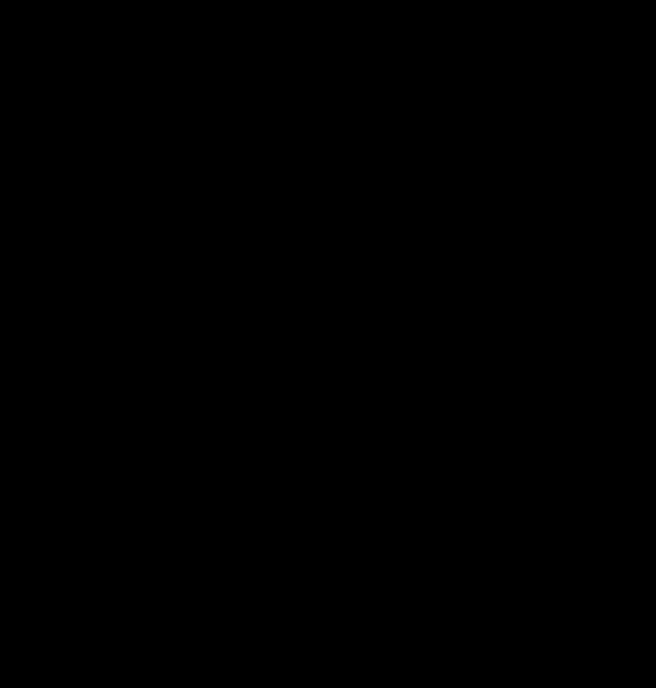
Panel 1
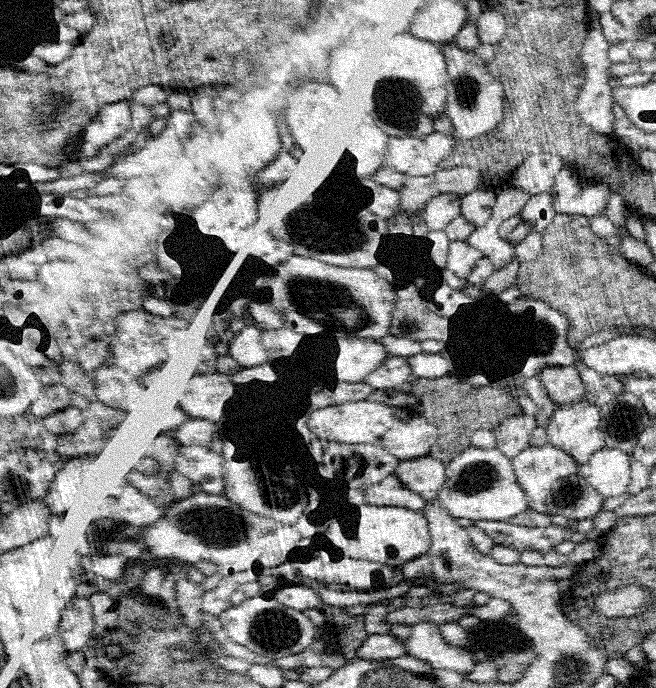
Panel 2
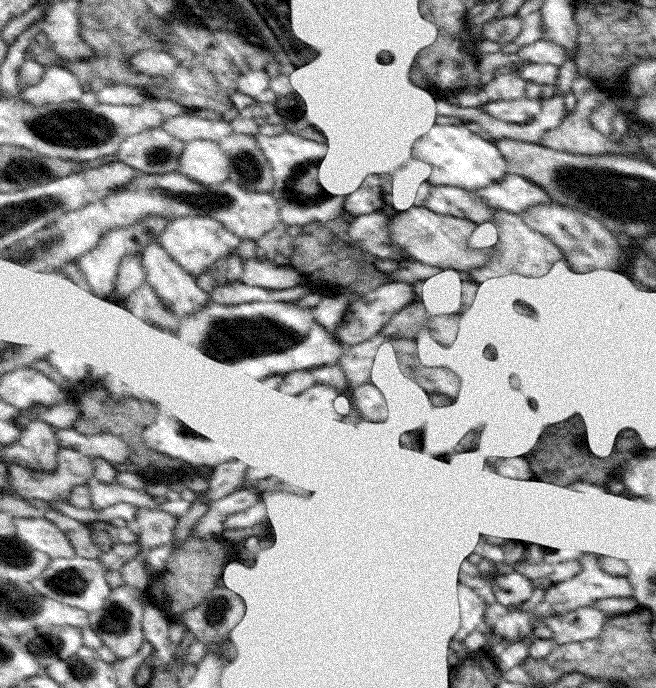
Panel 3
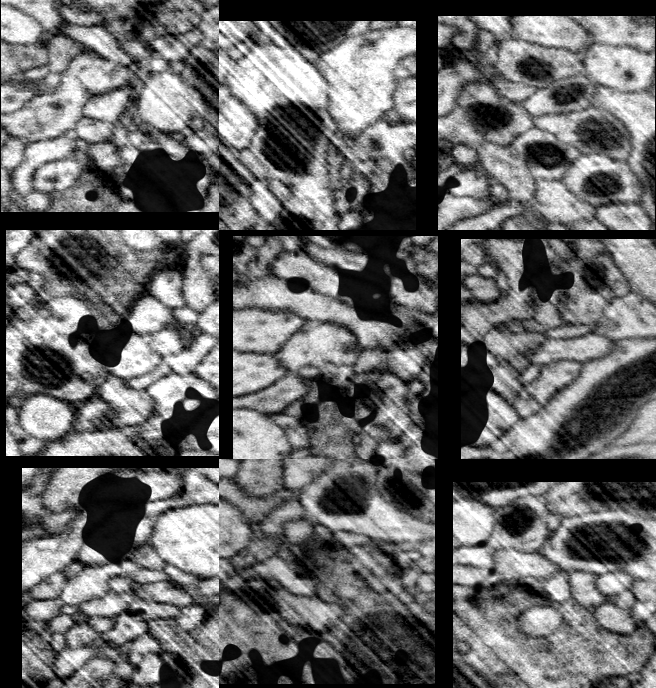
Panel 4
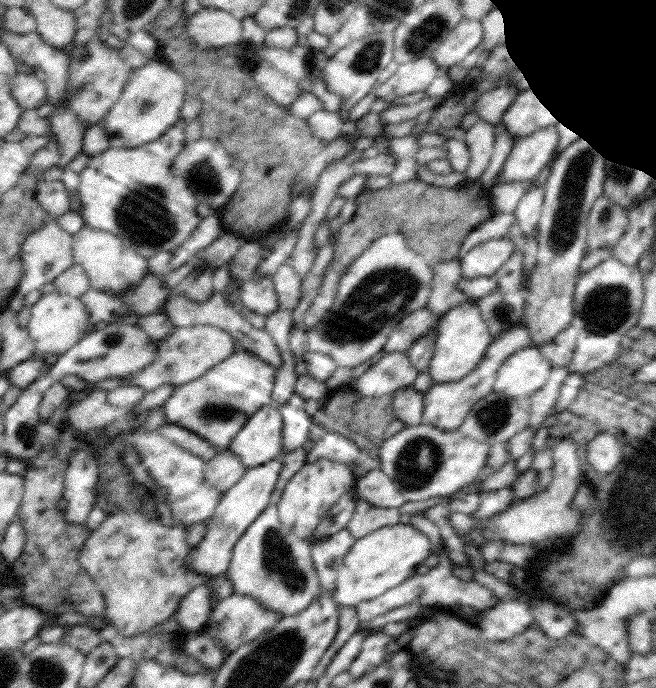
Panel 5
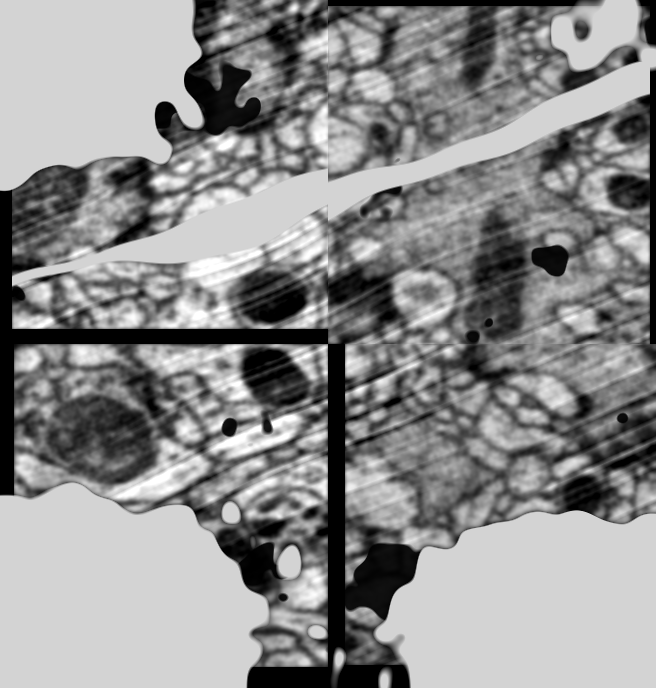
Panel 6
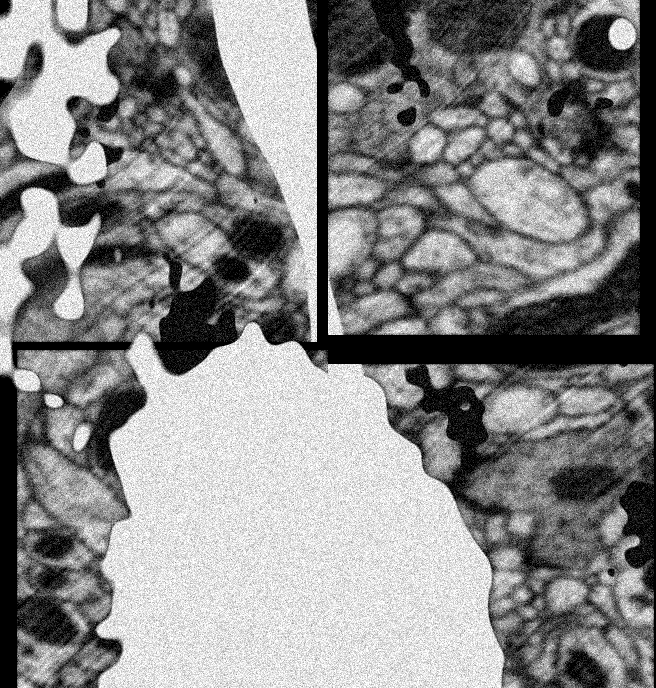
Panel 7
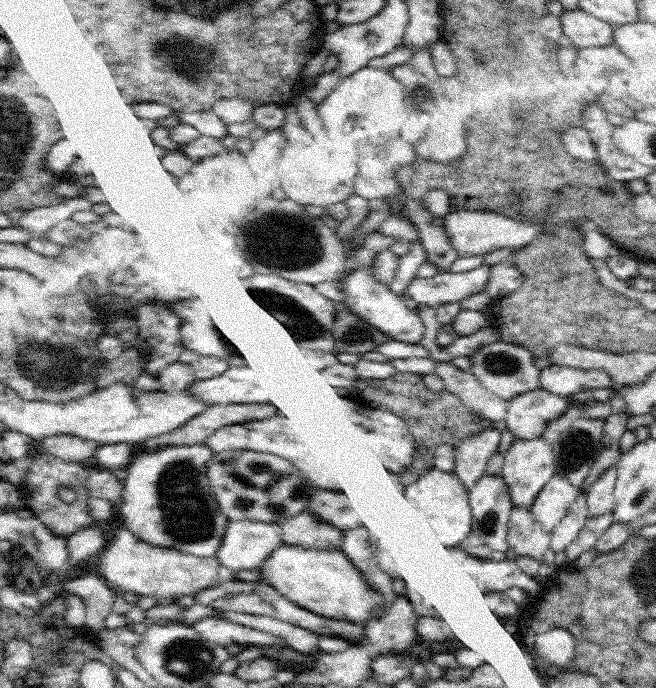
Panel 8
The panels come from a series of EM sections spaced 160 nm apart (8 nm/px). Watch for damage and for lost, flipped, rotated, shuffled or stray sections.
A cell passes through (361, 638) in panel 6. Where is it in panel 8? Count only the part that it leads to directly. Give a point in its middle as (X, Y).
(127, 564)

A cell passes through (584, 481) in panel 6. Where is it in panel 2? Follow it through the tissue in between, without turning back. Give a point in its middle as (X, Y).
(624, 420)

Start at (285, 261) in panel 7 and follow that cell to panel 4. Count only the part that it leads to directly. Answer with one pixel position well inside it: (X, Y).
(300, 464)

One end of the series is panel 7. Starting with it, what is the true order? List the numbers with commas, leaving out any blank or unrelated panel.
7, 4, 3, 5, 2, 8, 6

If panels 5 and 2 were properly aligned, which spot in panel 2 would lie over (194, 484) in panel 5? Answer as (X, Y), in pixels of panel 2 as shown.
(254, 333)

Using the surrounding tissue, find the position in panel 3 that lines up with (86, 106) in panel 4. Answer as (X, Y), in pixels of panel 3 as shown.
(527, 613)

